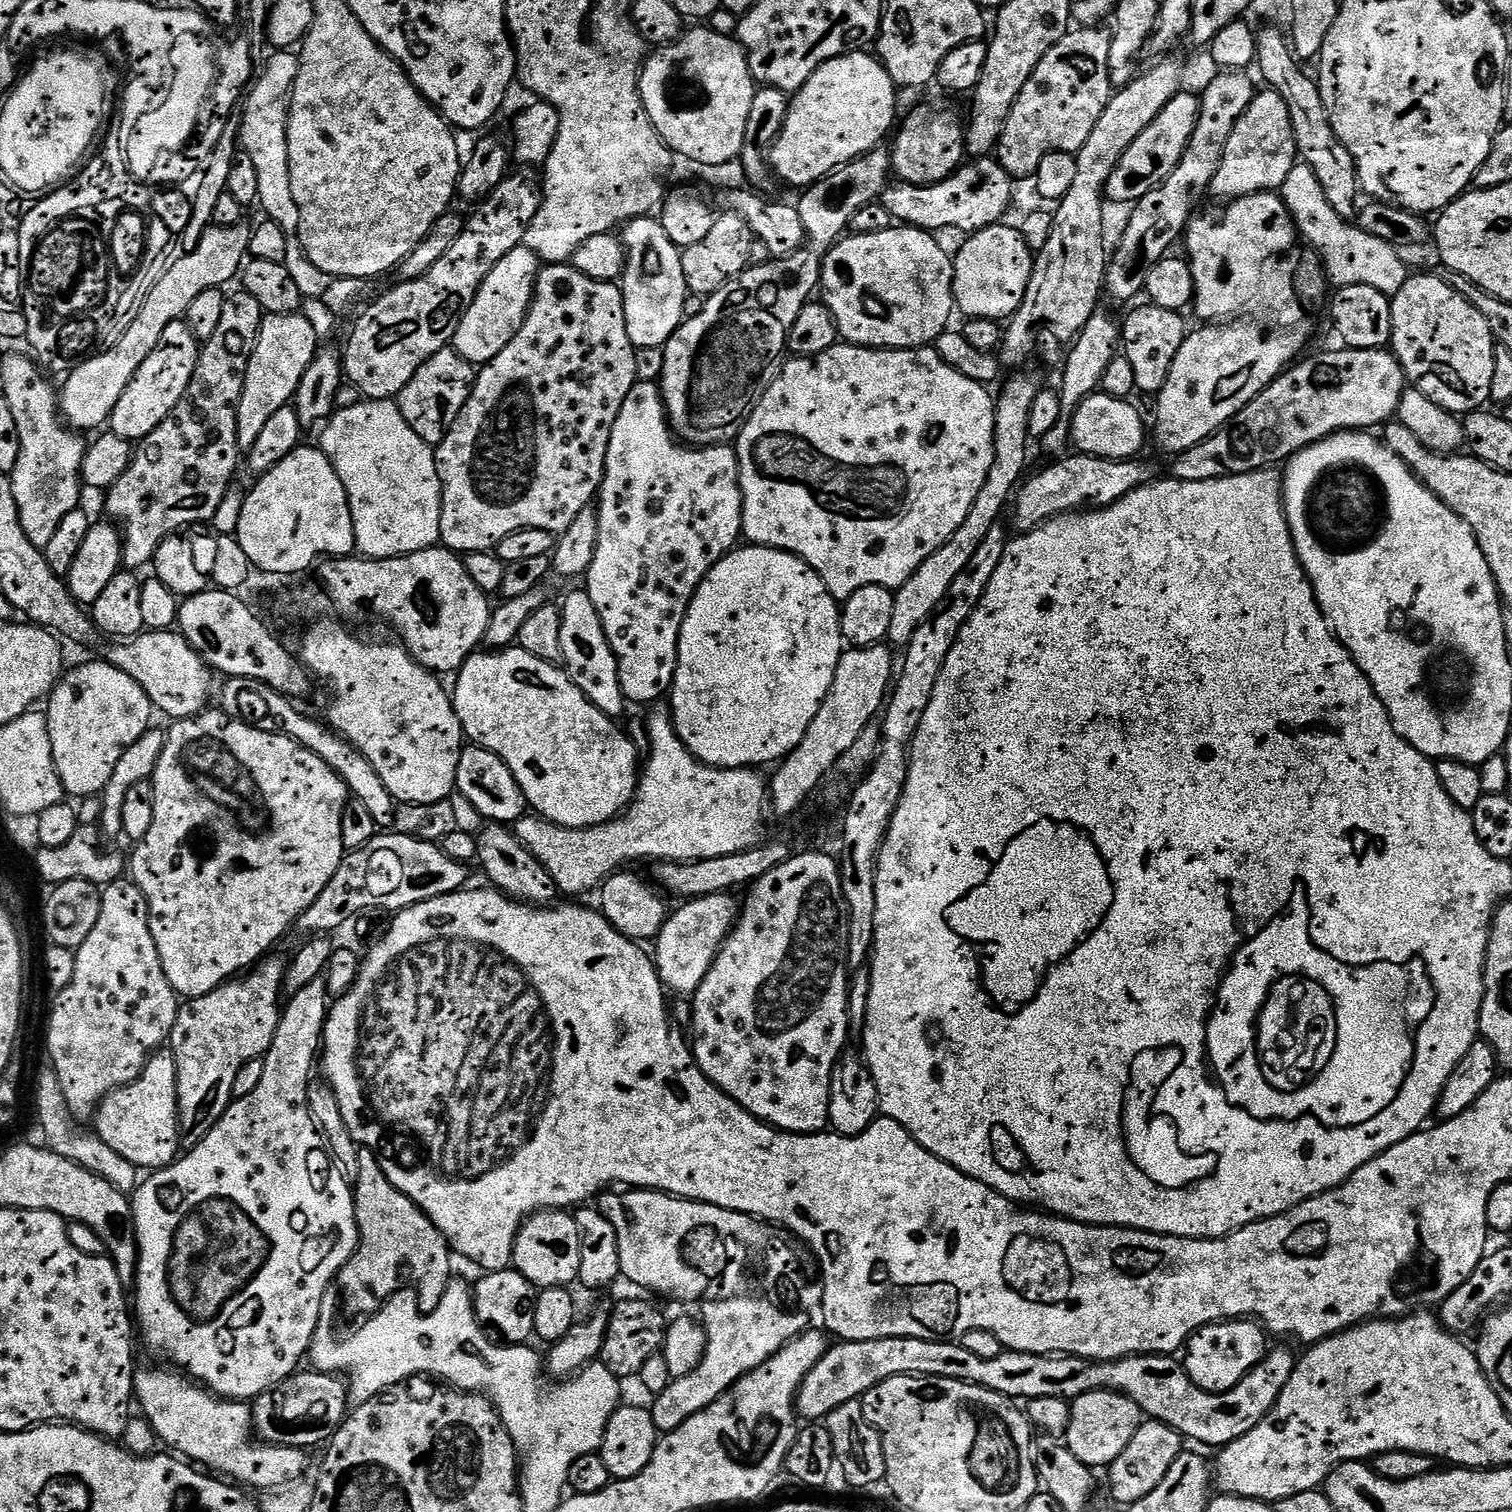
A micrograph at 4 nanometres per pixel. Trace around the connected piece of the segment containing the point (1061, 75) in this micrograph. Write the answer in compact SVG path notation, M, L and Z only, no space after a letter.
M1080 26L1069 30L1038 62L1034 74L1030 74L1030 82L1022 86L1022 94L1018 94L1018 102L1014 102L1014 110L1010 110L1010 118L1006 122L1006 130L1002 130L1002 138L996 144L994 159L1006 170L1013 181L1020 182L1035 177L1038 162L1051 152L1080 151L1081 146L1090 138L1090 130L1094 130L1094 122L1102 118L1102 110L1106 110L1109 100L1114 95L1114 85L1110 82L1110 42L1112 32L1104 26Z

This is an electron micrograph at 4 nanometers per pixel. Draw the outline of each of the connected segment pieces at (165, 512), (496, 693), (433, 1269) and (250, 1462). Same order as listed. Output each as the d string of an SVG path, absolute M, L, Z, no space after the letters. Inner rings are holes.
M237 290L233 296L229 295L222 306L222 318L218 322L218 327L214 329L214 334L210 334L208 340L203 341L200 357L194 366L194 378L190 378L190 386L186 386L186 394L182 398L182 402L178 402L178 406L174 406L174 410L164 419L156 429L154 429L145 440L139 441L135 445L132 461L130 466L126 466L126 474L122 474L122 478L118 478L118 482L114 482L112 488L107 489L104 500L104 508L108 511L107 519L118 529L120 539L124 546L123 567L128 570L140 570L143 564L151 565L155 558L156 551L162 546L165 539L175 536L181 530L191 529L193 526L201 526L207 520L212 520L216 516L216 511L224 504L224 495L228 492L228 487L232 484L232 475L236 472L236 467L240 464L240 455L242 449L238 442L238 418L236 411L238 410L238 402L240 395L244 389L246 382L246 370L248 363L252 357L252 351L256 349L258 342L258 334L260 333L260 324L263 322L266 313L262 306L258 306L258 298L250 298L250 294L243 290Z
M509 646L503 650L477 651L465 660L464 665L455 673L454 679L456 679L456 689L453 687L450 695L454 710L458 714L458 722L464 727L465 737L475 747L485 748L498 754L498 758L502 758L502 762L510 766L510 774L514 774L518 786L522 786L522 794L528 799L528 808L535 815L552 824L561 824L564 828L593 828L599 824L607 824L609 820L615 820L632 803L632 799L636 796L638 783L637 746L633 743L629 733L623 727L620 729L616 725L619 723L613 717L602 714L602 710L598 710L588 701L582 694L582 690L574 686L574 682L568 677L563 667L542 662L542 658L534 658L534 654L526 654L526 650L518 646Z
M360 1148L358 1158L358 1178L354 1185L356 1198L356 1225L360 1231L360 1241L354 1254L342 1266L338 1277L338 1296L342 1301L342 1308L352 1316L367 1318L372 1316L385 1304L395 1292L411 1289L412 1284L420 1280L419 1291L432 1296L433 1301L438 1301L446 1294L448 1281L453 1279L452 1256L450 1245L439 1230L430 1222L428 1215L417 1206L406 1194L402 1194L386 1178L375 1152L371 1148Z
M163 1367L153 1372L137 1371L134 1389L135 1403L144 1411L141 1412L143 1419L152 1427L161 1445L169 1444L173 1453L197 1465L205 1464L200 1466L221 1477L231 1478L240 1486L249 1484L252 1488L284 1490L303 1477L300 1475L308 1464L304 1457L307 1455L298 1448L283 1448L255 1439L252 1409L247 1403L223 1399L185 1373Z

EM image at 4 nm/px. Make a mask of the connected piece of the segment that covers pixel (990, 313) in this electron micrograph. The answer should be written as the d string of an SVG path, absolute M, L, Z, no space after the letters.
M1008 222L992 224L983 228L981 232L971 233L968 240L960 248L960 253L955 253L954 267L952 270L952 298L957 309L965 313L965 317L973 320L1007 321L1016 311L1024 297L1026 286L1030 282L1030 274L1034 263L1034 253L1026 246L1019 227L1008 225Z

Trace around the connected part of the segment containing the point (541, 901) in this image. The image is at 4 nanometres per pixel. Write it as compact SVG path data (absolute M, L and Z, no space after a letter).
M495 822L485 823L476 836L476 860L484 867L492 883L489 885L495 891L504 893L509 900L529 906L548 906L557 899L558 889L554 878L550 878L547 870L528 853L511 827Z

